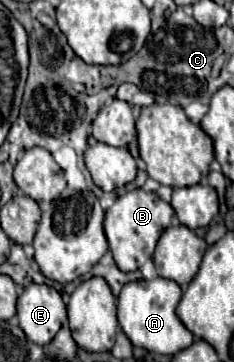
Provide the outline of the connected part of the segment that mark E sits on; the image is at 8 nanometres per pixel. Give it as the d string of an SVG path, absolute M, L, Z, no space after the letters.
M32 283L18 297L16 315L30 341L36 345L48 345L66 323L66 305L56 289Z

